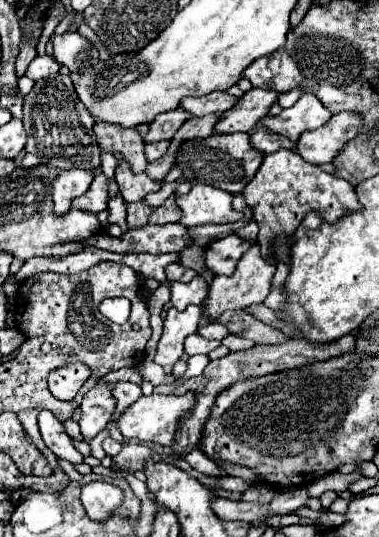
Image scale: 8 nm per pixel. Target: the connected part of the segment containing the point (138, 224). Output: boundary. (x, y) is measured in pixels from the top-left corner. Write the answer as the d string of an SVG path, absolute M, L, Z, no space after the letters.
M140 202L136 204L128 204L128 228L142 228L148 222L148 216L152 214L152 210Z

